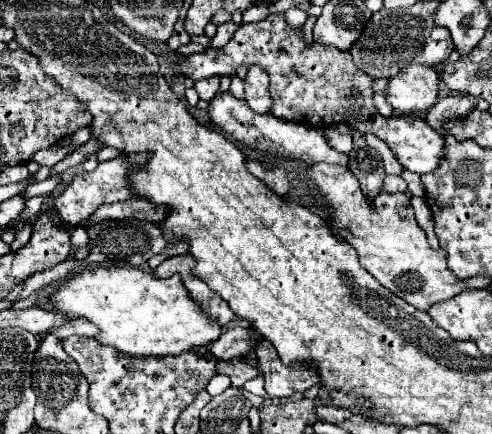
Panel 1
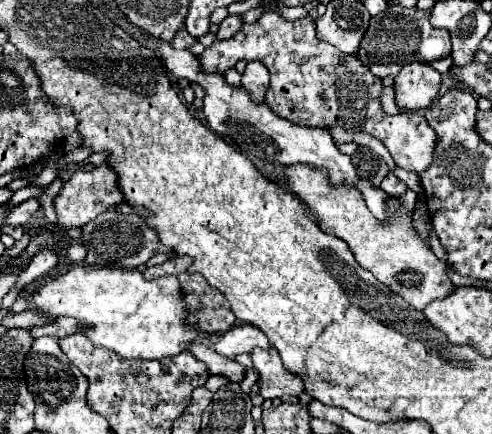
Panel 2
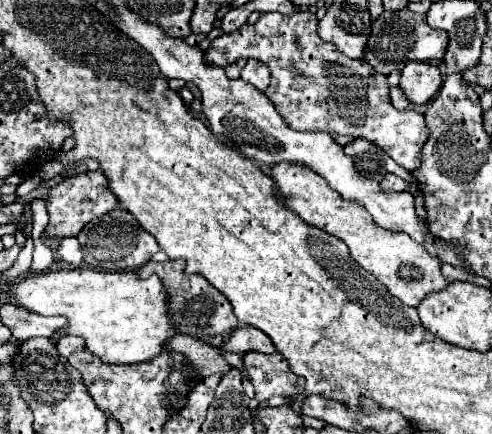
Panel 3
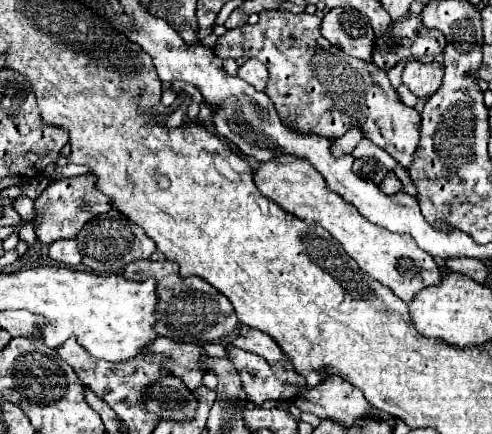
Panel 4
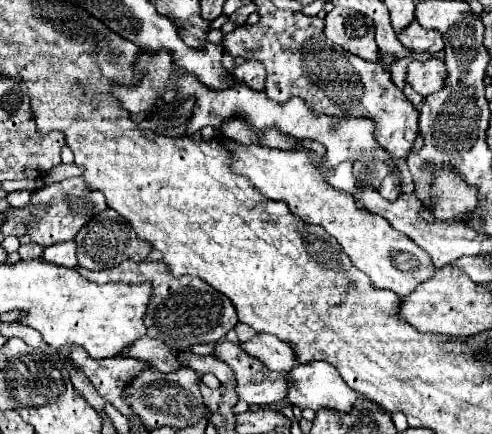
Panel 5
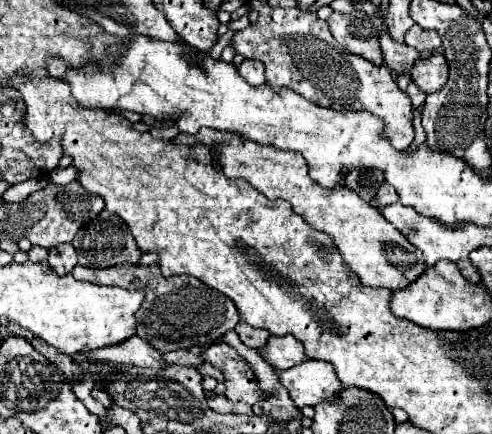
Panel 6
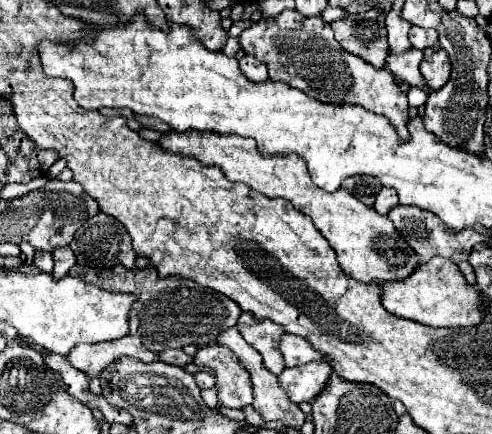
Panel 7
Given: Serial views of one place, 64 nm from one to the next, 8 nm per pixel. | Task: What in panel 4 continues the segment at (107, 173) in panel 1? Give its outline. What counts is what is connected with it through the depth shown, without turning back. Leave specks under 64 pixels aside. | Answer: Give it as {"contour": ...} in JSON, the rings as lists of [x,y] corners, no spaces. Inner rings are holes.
{"contour":[[[84,174],[76,178],[54,180],[36,200],[36,238],[42,244],[52,244],[60,238],[76,238],[80,228],[98,214],[106,214],[112,208],[112,200],[96,190],[96,176]]]}

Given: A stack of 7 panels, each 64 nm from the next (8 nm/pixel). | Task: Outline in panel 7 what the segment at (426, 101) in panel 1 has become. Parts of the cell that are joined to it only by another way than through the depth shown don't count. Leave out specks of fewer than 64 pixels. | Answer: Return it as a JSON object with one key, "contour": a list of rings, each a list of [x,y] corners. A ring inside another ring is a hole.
{"contour":[[[440,48],[430,58],[424,58],[422,64],[420,64],[420,74],[424,76],[428,88],[432,88],[432,90],[442,88],[450,78],[450,58],[448,58],[448,54]]]}

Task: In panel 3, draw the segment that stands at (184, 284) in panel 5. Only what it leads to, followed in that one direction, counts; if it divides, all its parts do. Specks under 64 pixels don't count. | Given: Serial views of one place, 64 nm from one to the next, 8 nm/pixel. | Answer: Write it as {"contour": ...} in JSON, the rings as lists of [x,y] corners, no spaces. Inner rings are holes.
{"contour":[[[168,260],[168,262],[146,262],[138,272],[140,278],[148,278],[152,274],[158,274],[164,284],[168,286],[170,292],[170,318],[174,322],[174,326],[182,332],[182,334],[190,334],[194,338],[200,340],[210,340],[214,336],[228,336],[236,326],[238,320],[232,312],[232,306],[228,304],[228,300],[224,298],[224,294],[220,294],[214,286],[210,286],[206,282],[204,276],[200,274],[192,274],[186,278],[184,274],[184,260]]]}

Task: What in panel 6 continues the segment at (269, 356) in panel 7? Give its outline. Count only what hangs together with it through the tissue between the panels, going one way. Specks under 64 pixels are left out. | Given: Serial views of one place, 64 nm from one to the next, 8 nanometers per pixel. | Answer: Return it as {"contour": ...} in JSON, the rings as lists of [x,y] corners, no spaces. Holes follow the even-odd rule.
{"contour":[[[238,322],[234,330],[238,332],[240,340],[242,340],[246,346],[250,346],[250,348],[260,348],[260,350],[262,350],[264,344],[266,344],[266,340],[270,338],[270,332],[268,332],[268,330],[252,328],[252,326],[246,324],[246,322]]]}

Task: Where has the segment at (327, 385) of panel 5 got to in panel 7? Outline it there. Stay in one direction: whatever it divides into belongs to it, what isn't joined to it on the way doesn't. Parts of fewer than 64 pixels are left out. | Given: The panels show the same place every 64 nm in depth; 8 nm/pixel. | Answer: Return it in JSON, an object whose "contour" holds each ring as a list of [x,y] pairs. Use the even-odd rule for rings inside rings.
{"contour":[[[326,360],[308,362],[294,368],[284,368],[278,376],[280,386],[288,392],[288,398],[296,404],[312,402],[328,384],[332,376],[332,366]]]}

